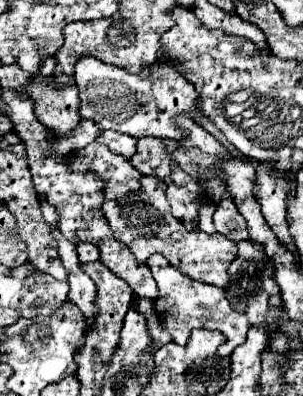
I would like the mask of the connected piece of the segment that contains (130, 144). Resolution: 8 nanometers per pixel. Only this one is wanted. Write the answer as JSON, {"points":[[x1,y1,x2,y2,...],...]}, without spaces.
{"points":[[101,131,99,137,95,139,101,145,107,145,113,153,123,155,123,157,131,157,135,153,135,137,131,135,123,135,117,131]]}

